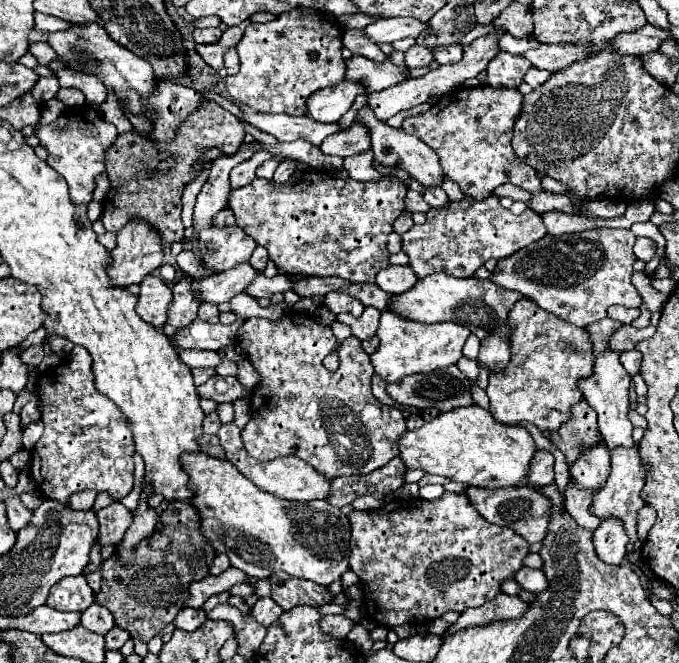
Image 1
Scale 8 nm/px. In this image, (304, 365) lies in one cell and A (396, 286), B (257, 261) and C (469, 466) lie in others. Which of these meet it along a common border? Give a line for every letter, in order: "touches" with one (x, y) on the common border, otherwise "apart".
A: apart
B: apart
C: touches (398, 442)

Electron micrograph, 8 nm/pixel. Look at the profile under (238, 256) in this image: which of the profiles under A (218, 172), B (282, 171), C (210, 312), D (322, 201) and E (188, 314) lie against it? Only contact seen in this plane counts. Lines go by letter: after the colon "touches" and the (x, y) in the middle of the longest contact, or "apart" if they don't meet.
A: touches (203, 229)
B: apart
C: apart
D: touches (247, 234)
E: apart

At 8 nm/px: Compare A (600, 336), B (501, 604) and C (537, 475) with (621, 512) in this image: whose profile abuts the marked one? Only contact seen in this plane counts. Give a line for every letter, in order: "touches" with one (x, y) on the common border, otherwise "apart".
A: touches (623, 447)
B: apart
C: apart

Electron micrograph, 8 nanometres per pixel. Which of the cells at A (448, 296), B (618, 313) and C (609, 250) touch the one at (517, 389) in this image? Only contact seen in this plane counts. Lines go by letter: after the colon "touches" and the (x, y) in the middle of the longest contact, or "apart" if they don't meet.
A: touches (512, 307)
B: apart
C: touches (553, 313)

